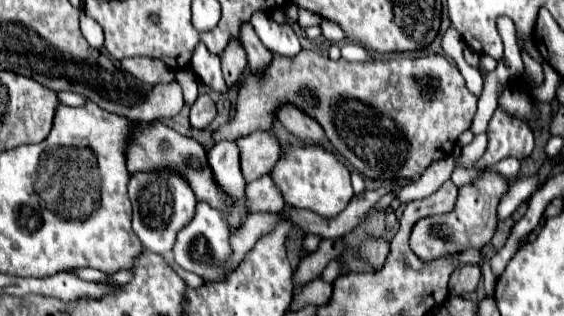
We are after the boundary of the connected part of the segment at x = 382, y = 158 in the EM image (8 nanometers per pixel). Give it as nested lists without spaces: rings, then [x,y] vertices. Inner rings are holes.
[[[302,50],[292,60],[274,54],[272,64],[262,76],[256,78],[254,74],[248,74],[238,90],[236,116],[214,134],[214,140],[236,140],[256,130],[268,130],[276,120],[276,108],[286,102],[312,116],[324,128],[326,138],[332,142],[332,146],[360,174],[374,180],[398,180],[418,178],[432,162],[444,160],[452,154],[458,136],[472,124],[478,98],[466,88],[460,70],[440,54],[370,62],[346,62],[344,58],[334,62],[312,50]]]

